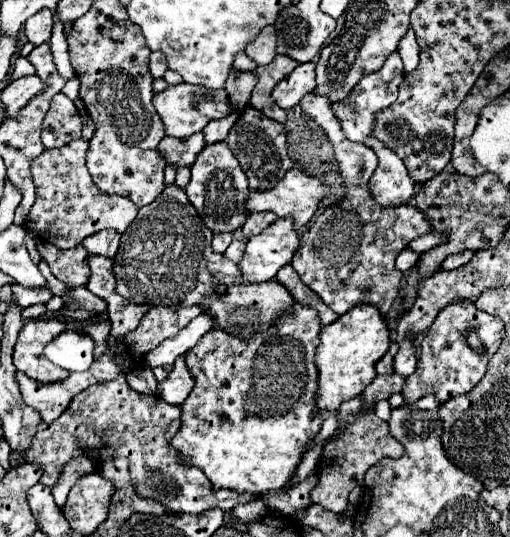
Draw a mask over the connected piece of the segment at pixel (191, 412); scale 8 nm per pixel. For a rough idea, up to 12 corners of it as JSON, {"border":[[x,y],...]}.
{"border":[[321,322],[215,328],[171,438],[217,490],[283,488],[323,424]]}

